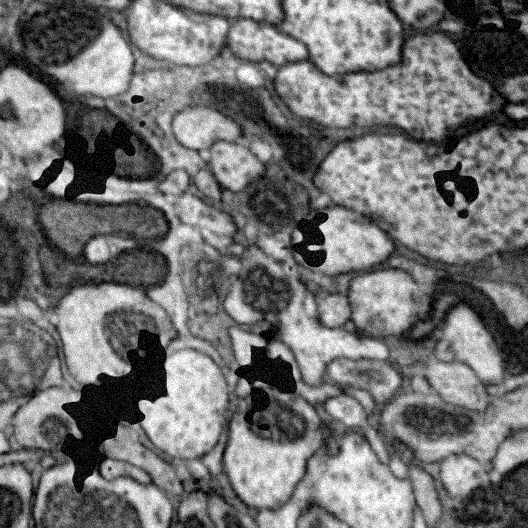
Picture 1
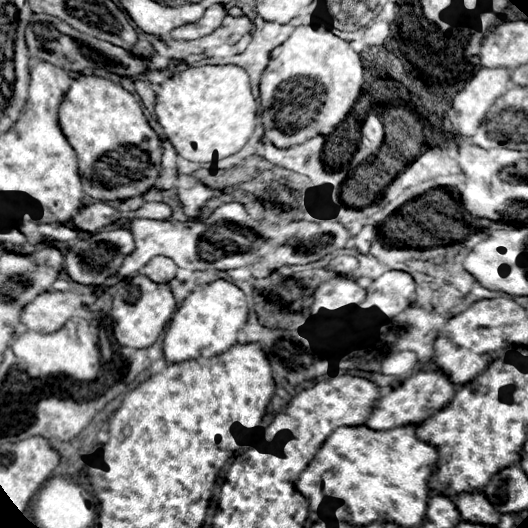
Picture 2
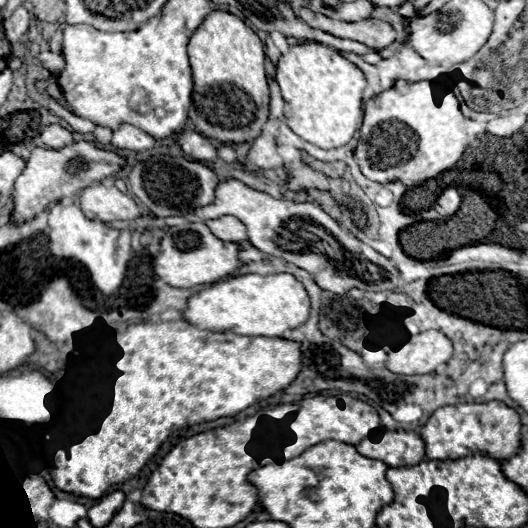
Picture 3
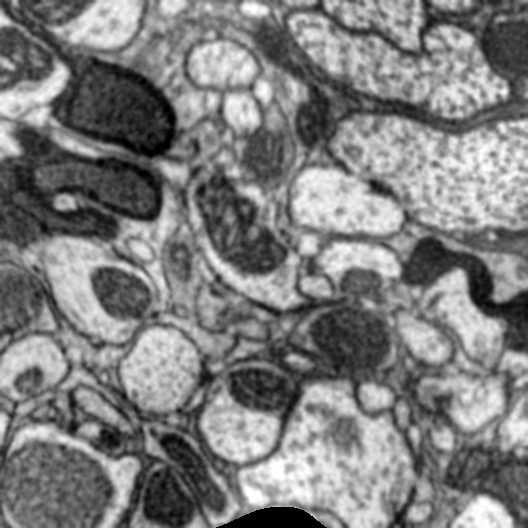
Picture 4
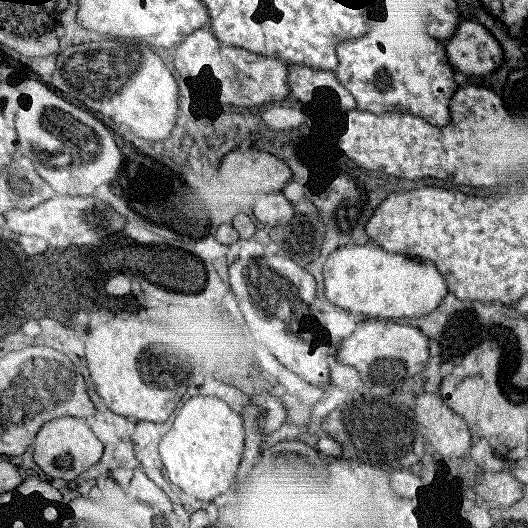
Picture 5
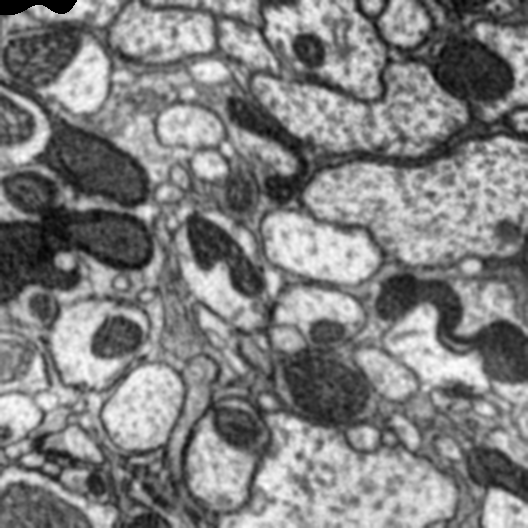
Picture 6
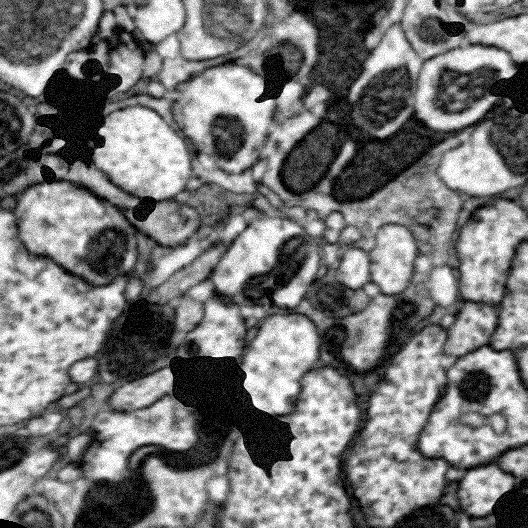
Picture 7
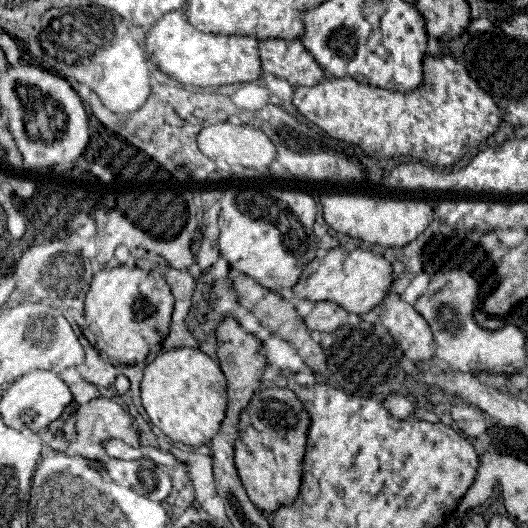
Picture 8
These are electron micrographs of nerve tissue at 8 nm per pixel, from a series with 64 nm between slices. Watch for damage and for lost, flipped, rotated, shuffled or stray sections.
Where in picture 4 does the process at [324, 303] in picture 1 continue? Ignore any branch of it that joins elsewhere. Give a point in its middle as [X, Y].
[319, 287]

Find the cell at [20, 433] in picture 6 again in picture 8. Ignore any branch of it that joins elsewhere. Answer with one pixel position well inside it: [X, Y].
[35, 400]

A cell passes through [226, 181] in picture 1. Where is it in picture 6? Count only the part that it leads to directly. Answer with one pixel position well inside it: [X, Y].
[212, 167]

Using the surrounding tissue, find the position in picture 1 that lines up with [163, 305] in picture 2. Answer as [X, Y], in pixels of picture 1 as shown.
[359, 285]

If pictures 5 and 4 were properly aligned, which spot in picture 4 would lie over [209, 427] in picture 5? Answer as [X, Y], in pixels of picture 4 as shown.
[165, 353]

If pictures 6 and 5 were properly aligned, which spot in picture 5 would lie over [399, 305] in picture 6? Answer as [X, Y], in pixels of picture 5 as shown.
[461, 340]

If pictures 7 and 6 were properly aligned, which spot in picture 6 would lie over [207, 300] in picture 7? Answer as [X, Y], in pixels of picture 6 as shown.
[268, 325]

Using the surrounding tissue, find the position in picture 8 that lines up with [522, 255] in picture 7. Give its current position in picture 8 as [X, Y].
[197, 22]

